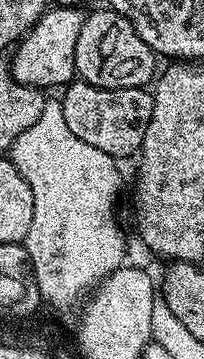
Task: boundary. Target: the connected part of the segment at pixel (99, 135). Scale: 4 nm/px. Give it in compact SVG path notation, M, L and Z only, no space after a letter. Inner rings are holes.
M76 78L63 92L64 96L61 95L59 101L66 126L70 126L72 133L82 138L82 142L90 142L90 146L113 158L135 157L139 153L154 110L152 92L148 88L99 88Z

